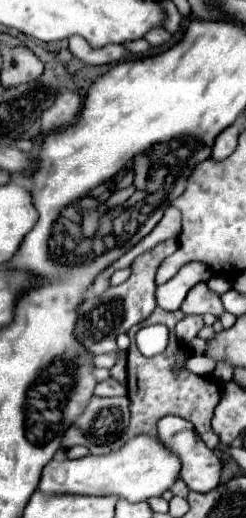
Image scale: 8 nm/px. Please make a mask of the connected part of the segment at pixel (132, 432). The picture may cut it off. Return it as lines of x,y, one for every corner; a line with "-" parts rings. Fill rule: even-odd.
156,308
152,312
152,316
148,316
144,322
132,326
128,330
130,336
130,348
128,348
128,398
130,398
130,428
128,428
128,436
138,436
138,434
156,434
156,422
168,414
174,416
184,416
188,420
192,420
196,432
200,434
200,438
214,448
216,446
216,434
210,428
210,420
212,420
212,412
216,408
216,404
220,402
220,384
214,376
198,376
186,370
186,360
190,358
190,350
178,342
176,334
172,332
172,328
176,326
178,320
182,320
184,314
182,310
176,312
166,312
162,308
-
150,324
166,324
170,328
170,344
166,348
164,354
146,358
140,354
140,350
136,348
134,336
140,328
150,326

